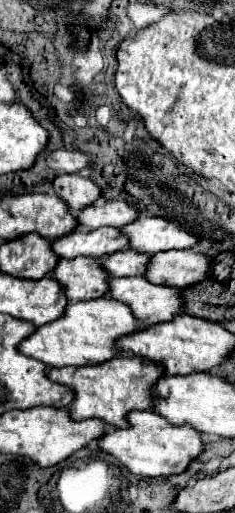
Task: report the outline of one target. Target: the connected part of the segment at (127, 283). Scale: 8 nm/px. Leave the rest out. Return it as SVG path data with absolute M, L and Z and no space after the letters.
M144 276L110 278L106 296L130 306L134 318L144 326L172 320L182 308L180 292L176 288L150 284Z

